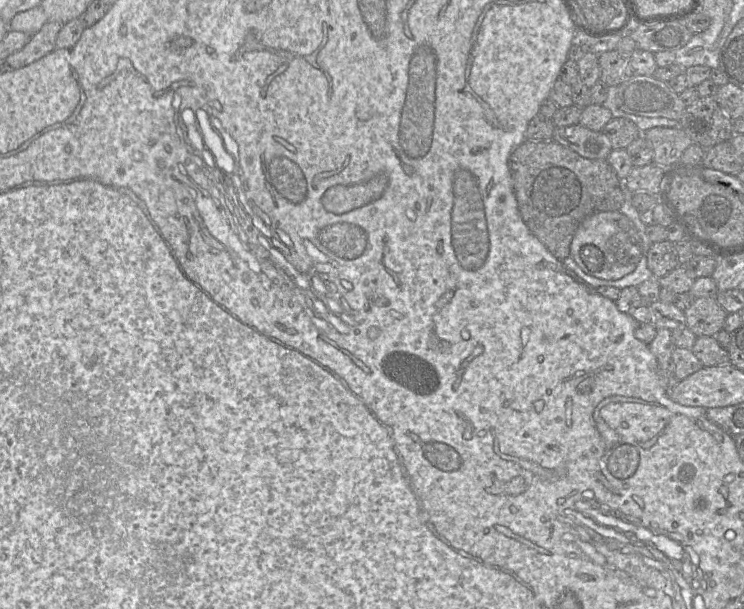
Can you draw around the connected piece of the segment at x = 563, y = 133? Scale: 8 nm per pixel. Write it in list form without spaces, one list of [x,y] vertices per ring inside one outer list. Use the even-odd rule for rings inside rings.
[[[580,124],[555,128],[552,139],[589,160],[606,160],[612,151],[602,132],[589,130]]]

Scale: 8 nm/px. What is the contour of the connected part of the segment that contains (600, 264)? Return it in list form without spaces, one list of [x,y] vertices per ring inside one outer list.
[[[621,212],[595,213],[579,225],[571,242],[570,256],[586,274],[618,280],[636,269],[642,256],[641,238],[632,221]]]

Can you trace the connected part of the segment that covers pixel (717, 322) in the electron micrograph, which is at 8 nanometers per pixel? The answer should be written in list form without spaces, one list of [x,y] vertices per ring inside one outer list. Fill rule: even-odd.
[[[715,297],[694,298],[691,305],[683,311],[686,318],[686,326],[697,336],[714,336],[724,329],[728,313],[719,305]]]

